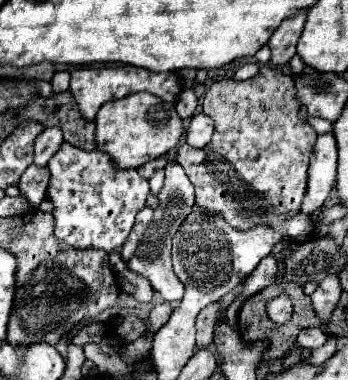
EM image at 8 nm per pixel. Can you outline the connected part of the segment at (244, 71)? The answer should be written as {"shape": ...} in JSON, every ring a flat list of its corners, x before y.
{"shape":[[247,63,247,65,243,65,241,69,237,69,237,73,233,75,233,79,251,79,251,77,255,77,259,73,259,65,257,63]]}

